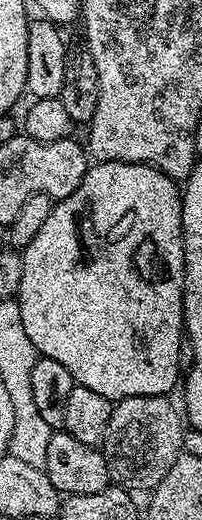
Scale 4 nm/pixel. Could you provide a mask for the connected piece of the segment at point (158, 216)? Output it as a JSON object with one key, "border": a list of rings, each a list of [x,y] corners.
{"border":[[[98,161],[86,170],[84,179],[72,195],[61,198],[53,206],[51,214],[45,220],[36,237],[21,250],[24,275],[20,275],[20,287],[16,298],[20,307],[20,319],[24,319],[24,331],[28,339],[37,347],[41,356],[56,359],[63,367],[68,367],[75,385],[83,385],[96,395],[111,399],[152,395],[165,397],[170,388],[180,381],[180,343],[184,340],[184,322],[182,319],[182,284],[186,278],[184,247],[182,246],[182,195],[175,178],[161,173],[152,165],[136,161]]]}

